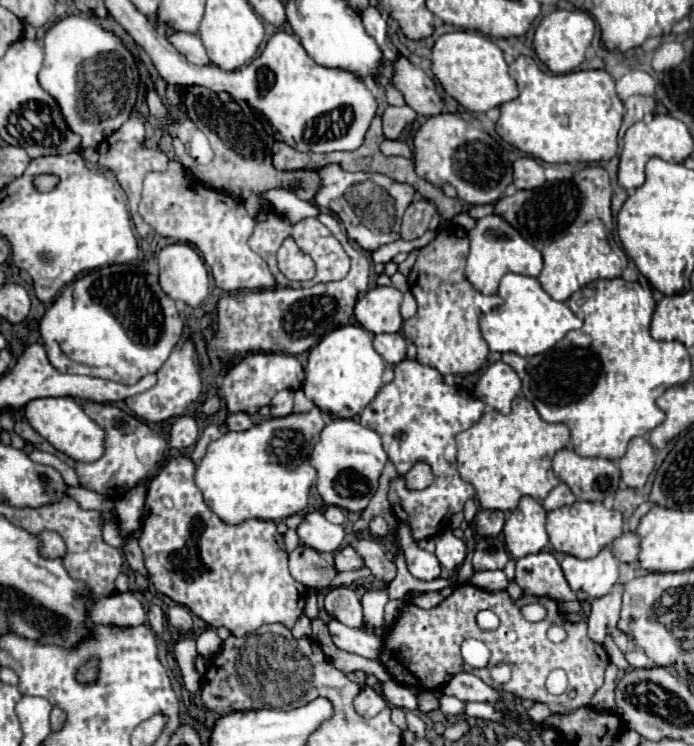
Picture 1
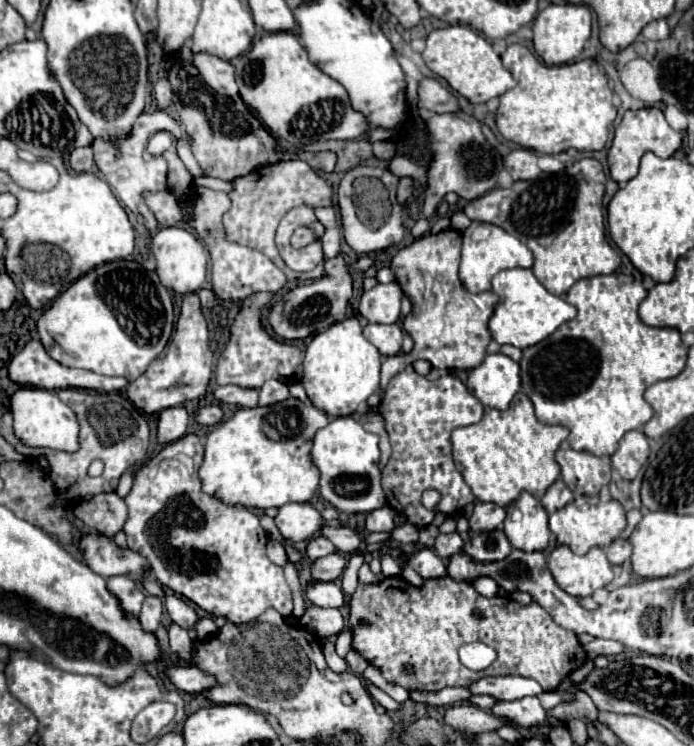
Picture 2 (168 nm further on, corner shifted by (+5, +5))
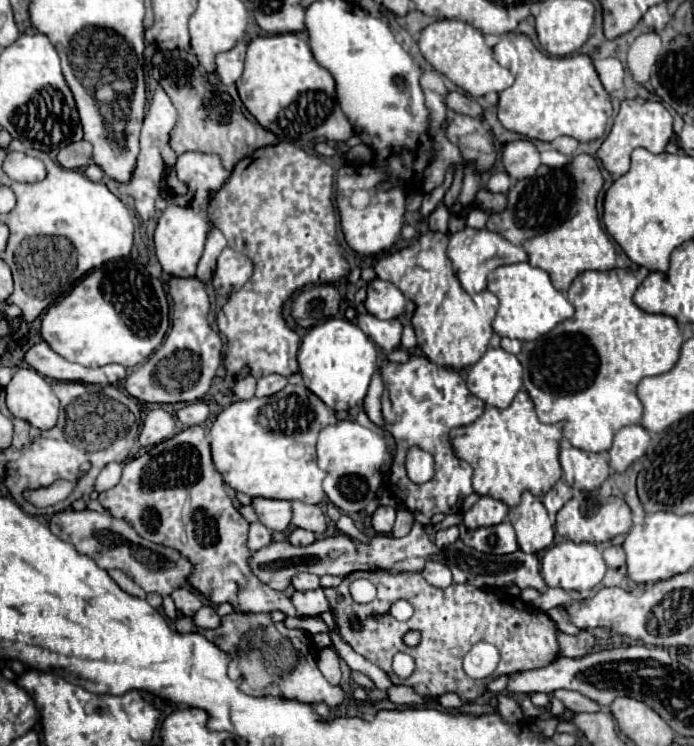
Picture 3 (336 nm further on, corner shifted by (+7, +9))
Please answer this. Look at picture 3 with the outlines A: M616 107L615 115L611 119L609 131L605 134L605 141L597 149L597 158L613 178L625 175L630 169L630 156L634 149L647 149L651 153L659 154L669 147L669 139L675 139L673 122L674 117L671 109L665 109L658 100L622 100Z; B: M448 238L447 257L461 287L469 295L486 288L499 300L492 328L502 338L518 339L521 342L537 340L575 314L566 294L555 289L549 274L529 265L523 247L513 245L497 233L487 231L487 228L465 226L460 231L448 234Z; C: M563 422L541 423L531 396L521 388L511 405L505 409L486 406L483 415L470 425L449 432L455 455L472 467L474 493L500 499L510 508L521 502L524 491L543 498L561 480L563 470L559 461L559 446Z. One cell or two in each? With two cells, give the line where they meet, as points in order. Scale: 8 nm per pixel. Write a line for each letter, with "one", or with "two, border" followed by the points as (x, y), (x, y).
A: one
B: two, border (527, 262), (521, 261), (497, 266), (486, 277), (486, 287)
C: one

